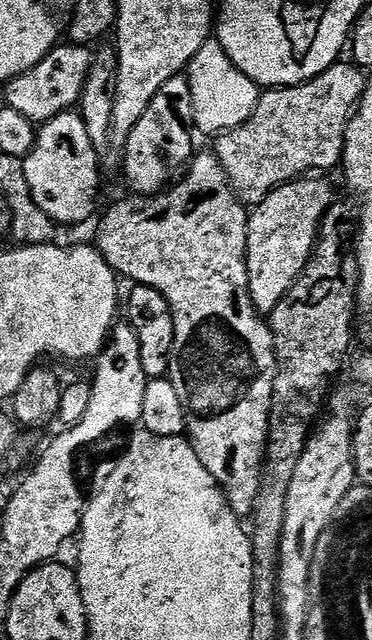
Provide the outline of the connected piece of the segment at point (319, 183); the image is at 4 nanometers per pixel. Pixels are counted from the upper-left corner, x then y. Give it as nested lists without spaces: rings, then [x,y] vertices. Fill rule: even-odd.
[[[300,178],[292,180],[290,184],[283,184],[280,188],[275,188],[267,195],[261,203],[254,205],[253,211],[247,218],[247,269],[249,270],[249,294],[253,298],[253,306],[260,314],[269,314],[277,306],[277,302],[281,302],[281,298],[293,286],[295,279],[303,273],[305,266],[311,257],[311,251],[314,250],[315,245],[321,235],[321,225],[324,223],[323,215],[327,212],[327,207],[331,204],[331,188],[323,180],[315,180],[319,178]]]

